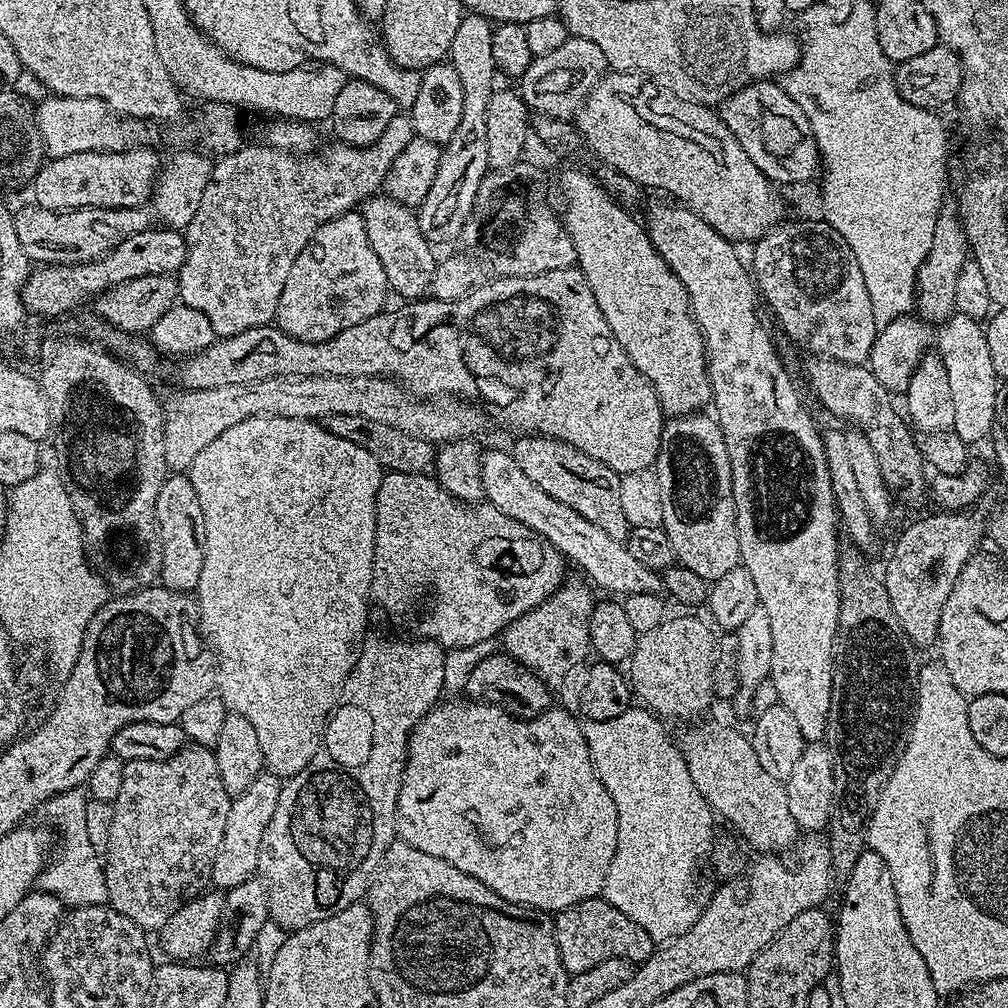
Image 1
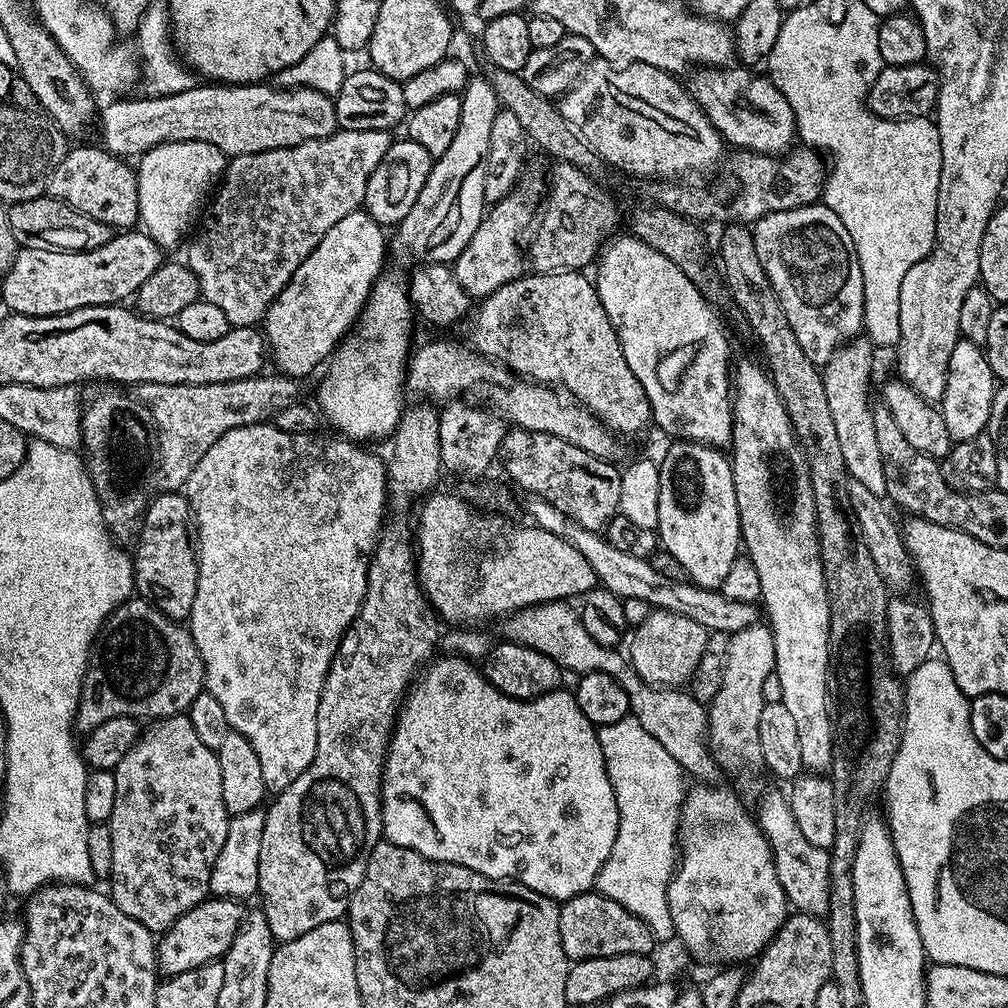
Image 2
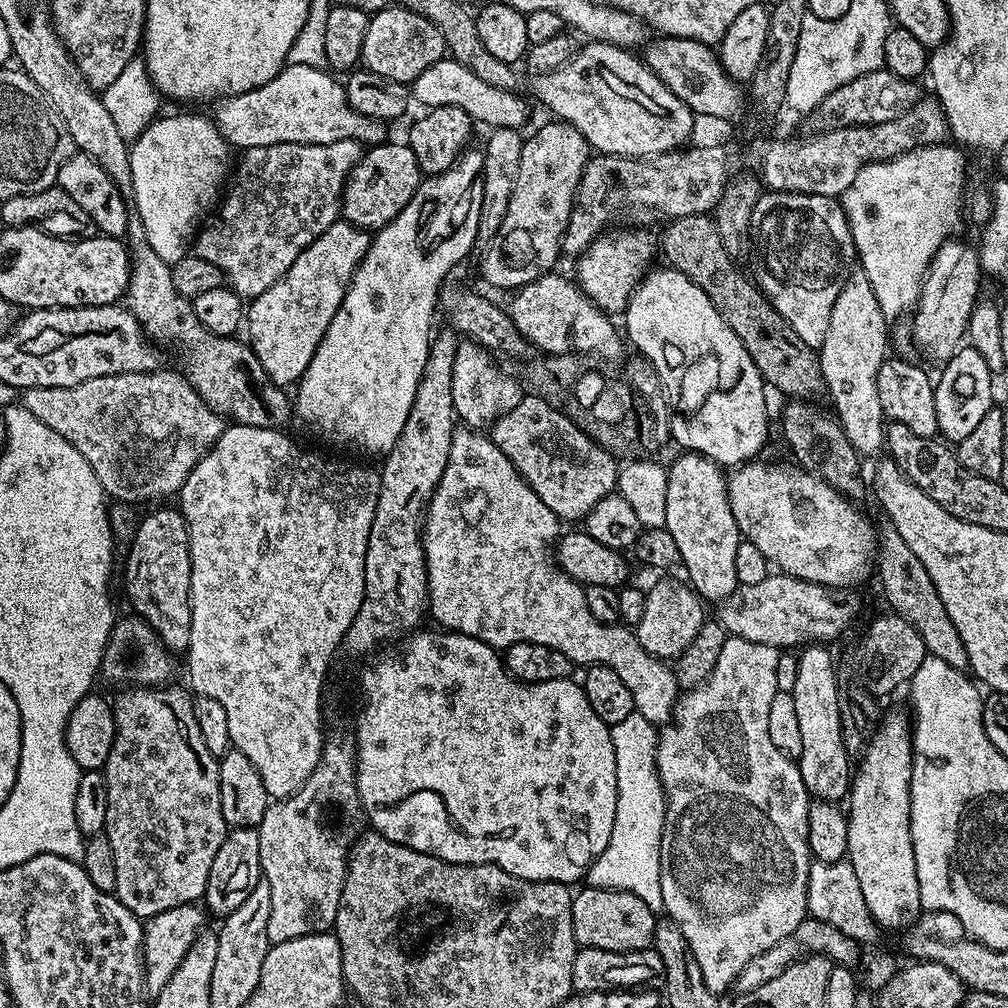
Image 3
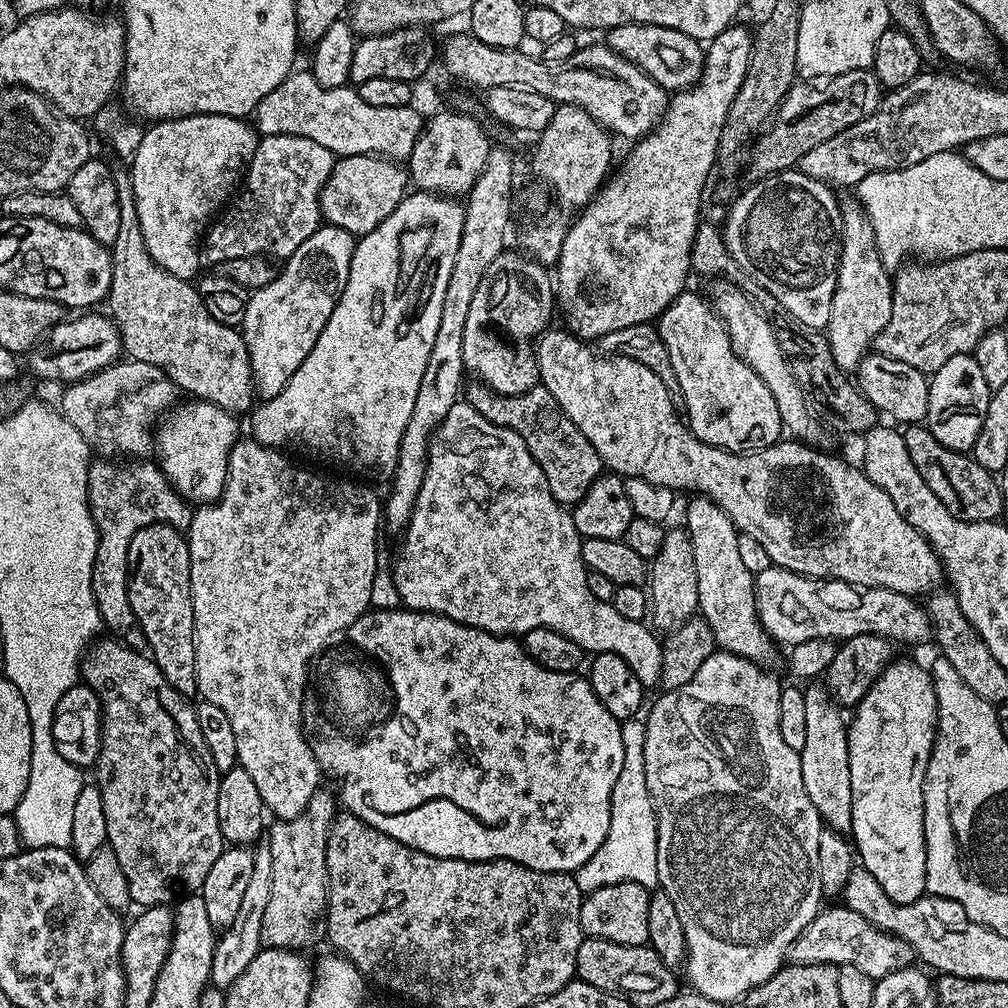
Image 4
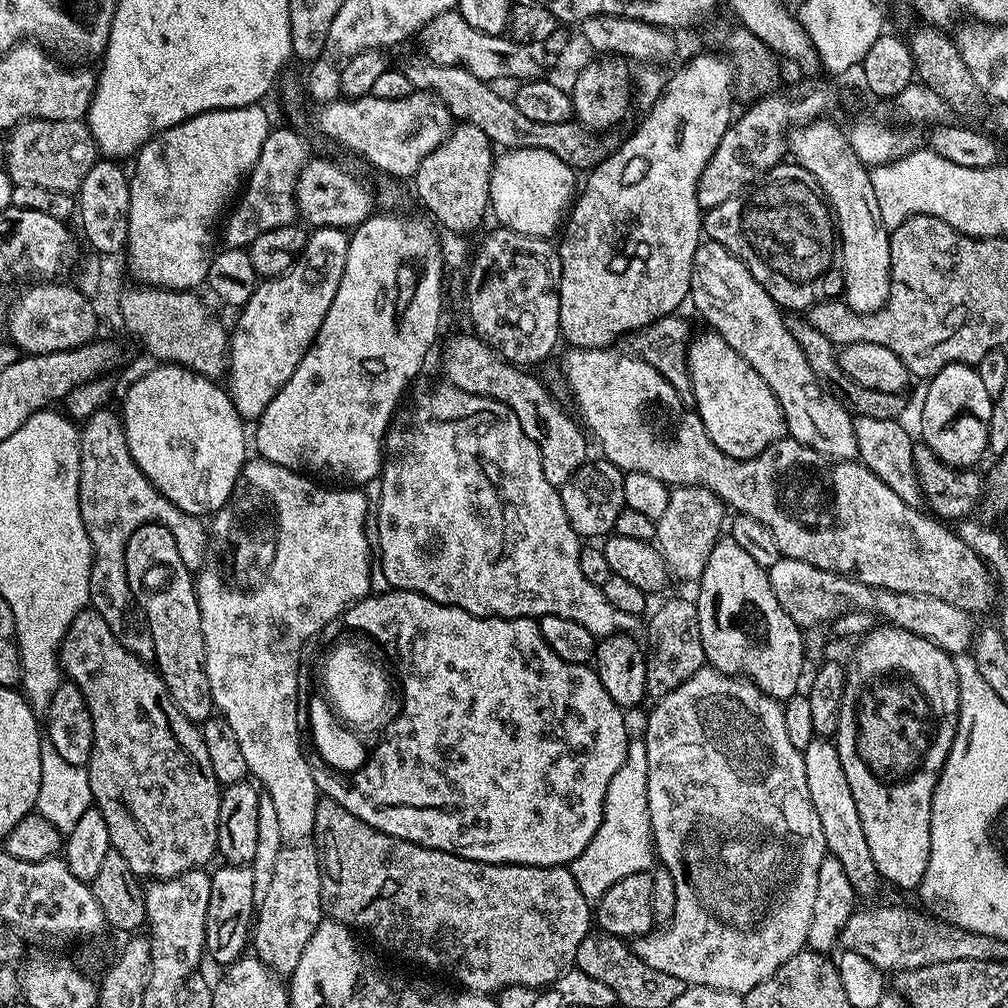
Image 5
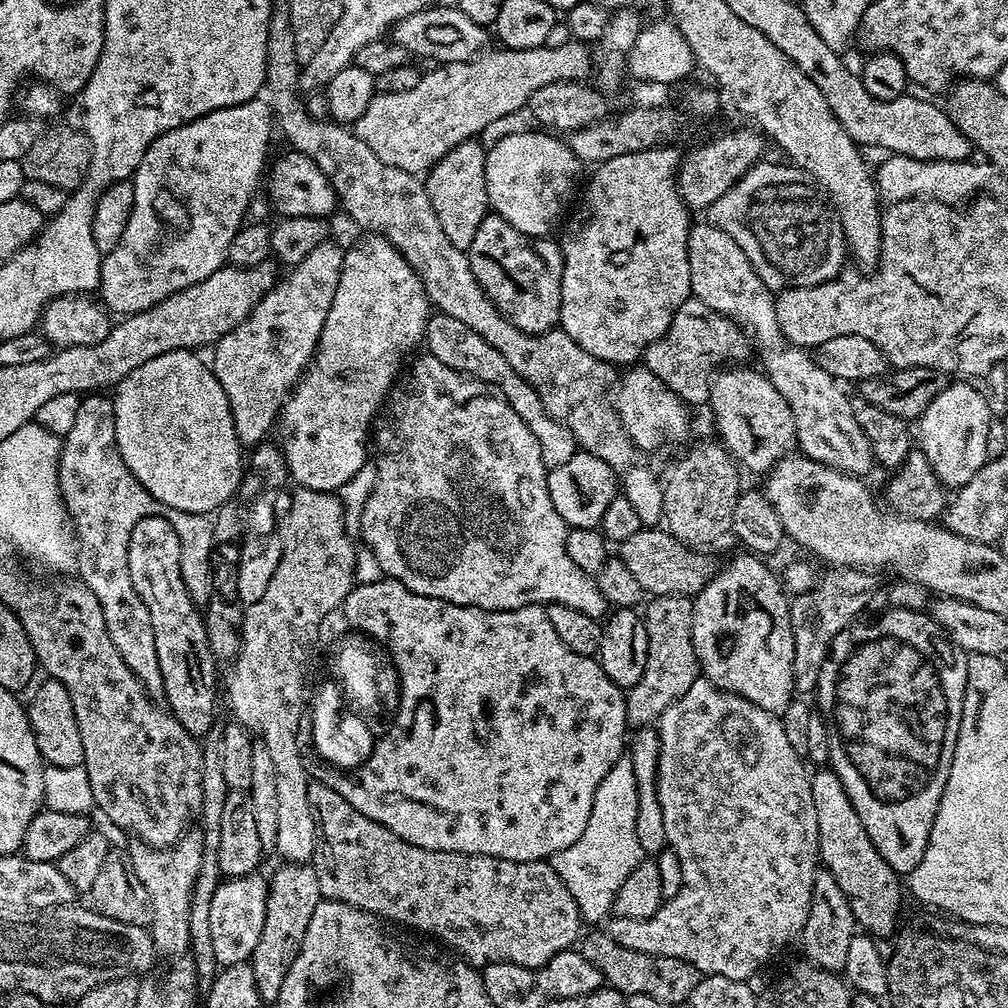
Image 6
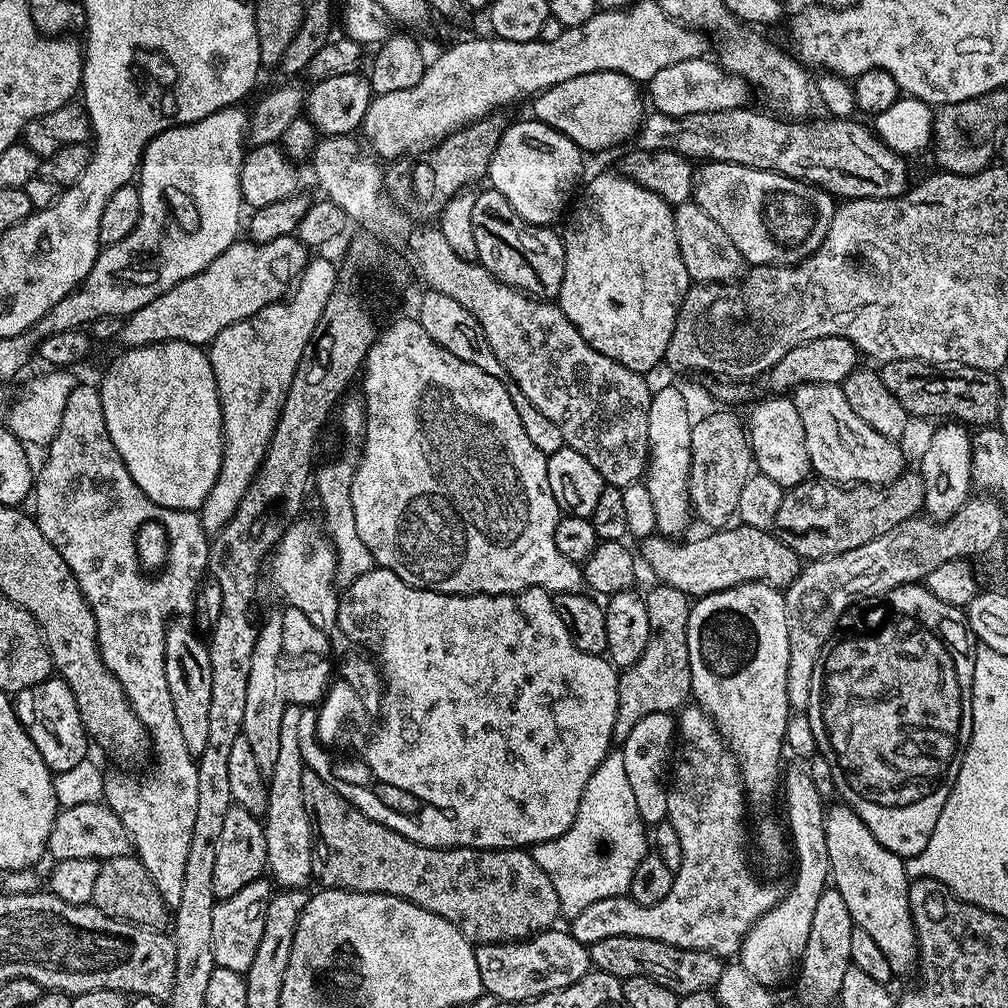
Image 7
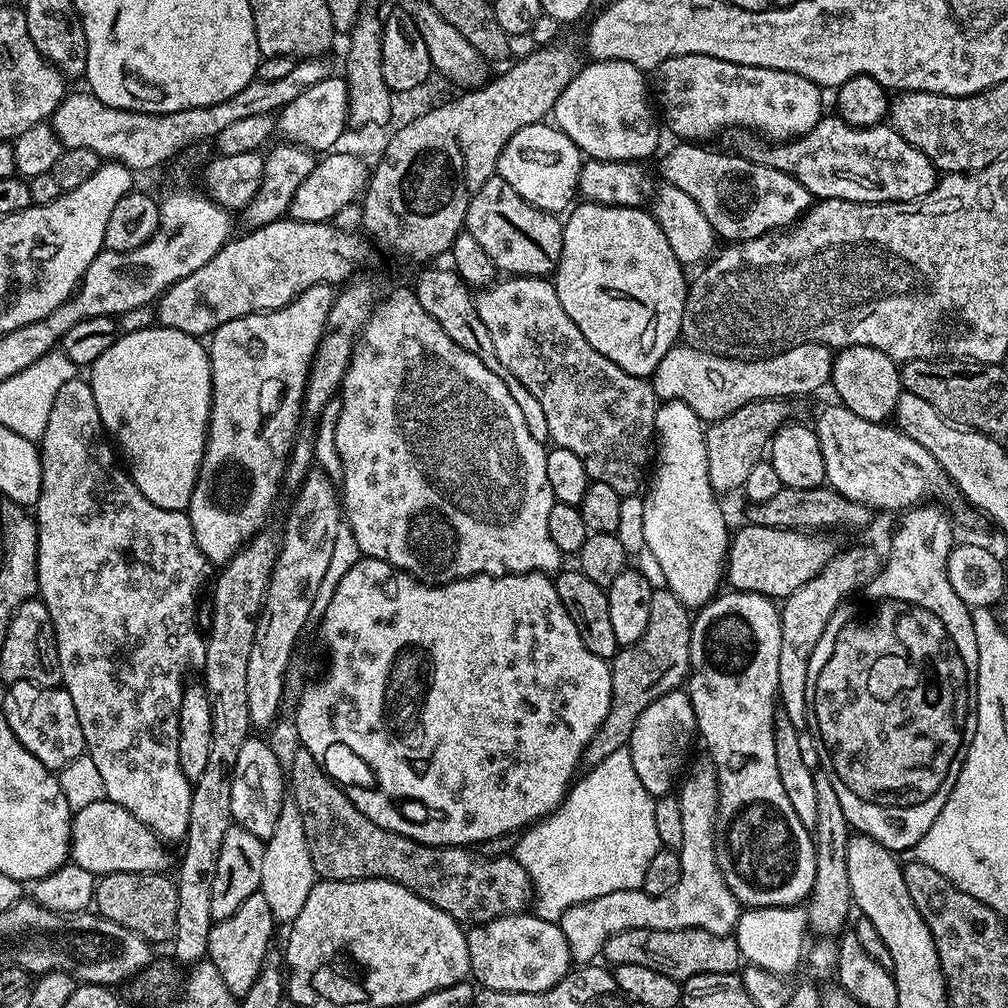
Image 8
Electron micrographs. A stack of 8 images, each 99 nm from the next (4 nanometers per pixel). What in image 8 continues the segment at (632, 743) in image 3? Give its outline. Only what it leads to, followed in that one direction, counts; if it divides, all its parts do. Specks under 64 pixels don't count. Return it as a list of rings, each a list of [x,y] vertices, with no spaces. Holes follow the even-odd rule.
[[[627,748],[614,750],[606,762],[598,762],[598,766],[587,769],[583,774],[584,777],[581,775],[569,787],[568,795],[556,811],[543,820],[536,821],[519,837],[521,840],[517,839],[514,844],[516,860],[532,879],[535,904],[537,903],[536,908],[534,904],[535,915],[544,920],[559,922],[573,902],[602,898],[602,894],[618,890],[642,889],[646,866],[650,866],[654,854],[662,846],[658,830],[654,827],[656,800],[644,791],[642,782],[638,782],[638,774],[634,774],[634,762]]]

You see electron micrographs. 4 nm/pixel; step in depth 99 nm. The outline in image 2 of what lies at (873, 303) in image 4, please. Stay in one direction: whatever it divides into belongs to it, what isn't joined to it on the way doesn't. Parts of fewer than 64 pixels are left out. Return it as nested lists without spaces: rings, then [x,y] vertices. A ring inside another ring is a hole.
[[[849,339],[823,365],[822,375],[826,386],[826,402],[830,402],[830,414],[834,418],[842,458],[846,458],[848,475],[862,482],[862,486],[866,486],[866,490],[871,490],[875,496],[883,497],[886,493],[886,470],[882,470],[882,450],[878,446],[878,430],[874,430],[874,404],[868,401],[872,352],[873,345],[867,339]]]

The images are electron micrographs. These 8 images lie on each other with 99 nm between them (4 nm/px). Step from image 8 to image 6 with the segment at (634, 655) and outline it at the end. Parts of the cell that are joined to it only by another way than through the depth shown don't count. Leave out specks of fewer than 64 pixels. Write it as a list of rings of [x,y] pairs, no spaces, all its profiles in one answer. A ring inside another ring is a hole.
[[[658,596],[649,599],[647,604],[648,609],[642,612],[648,635],[646,670],[642,670],[642,678],[638,678],[633,688],[627,689],[624,697],[626,718],[632,726],[655,725],[666,706],[682,698],[701,675],[692,642],[693,601],[687,596]]]

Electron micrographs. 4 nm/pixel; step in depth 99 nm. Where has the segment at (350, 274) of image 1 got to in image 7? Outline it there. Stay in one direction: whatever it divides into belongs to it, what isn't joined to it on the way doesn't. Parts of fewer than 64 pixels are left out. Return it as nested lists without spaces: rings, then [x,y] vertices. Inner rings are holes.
[[[309,259],[308,265],[304,268],[303,277],[295,285],[291,295],[281,300],[279,304],[271,304],[258,310],[258,314],[250,318],[234,322],[234,326],[226,326],[226,330],[222,330],[212,339],[207,353],[214,370],[222,410],[224,453],[220,473],[214,482],[214,490],[206,494],[206,502],[198,509],[205,532],[215,534],[226,526],[226,522],[230,522],[234,510],[238,510],[238,502],[242,502],[250,482],[256,477],[256,471],[259,470],[260,463],[264,461],[264,455],[270,446],[270,438],[276,429],[280,411],[286,402],[286,394],[290,390],[294,370],[298,370],[302,350],[306,350],[306,342],[310,342],[310,334],[314,334],[314,326],[318,326],[318,318],[322,318],[322,310],[326,310],[326,302],[330,302],[330,294],[334,294],[337,279],[337,265],[332,265],[328,260]]]

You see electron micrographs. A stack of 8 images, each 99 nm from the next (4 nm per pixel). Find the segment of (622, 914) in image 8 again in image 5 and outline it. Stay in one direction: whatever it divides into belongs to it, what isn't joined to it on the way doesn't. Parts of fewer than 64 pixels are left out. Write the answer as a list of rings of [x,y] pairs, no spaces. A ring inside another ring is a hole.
[[[705,666],[699,668],[686,682],[682,682],[682,686],[678,686],[678,690],[670,690],[670,694],[666,694],[651,706],[653,707],[652,713],[649,714],[648,725],[645,726],[644,733],[642,733],[642,739],[646,746],[646,766],[648,767],[650,826],[652,827],[653,841],[660,842],[660,840],[665,840],[666,843],[672,844],[664,852],[665,861],[663,860],[663,863],[670,866],[672,877],[676,883],[676,905],[674,906],[674,914],[671,920],[653,931],[647,932],[644,936],[636,937],[635,940],[631,941],[630,947],[638,959],[646,962],[646,966],[651,966],[654,970],[662,970],[662,974],[674,974],[674,978],[683,980],[685,985],[691,986],[697,984],[698,986],[710,986],[718,990],[730,990],[731,992],[743,994],[754,990],[754,986],[766,982],[766,978],[774,975],[787,960],[794,958],[794,954],[805,951],[808,943],[810,918],[814,918],[814,893],[818,891],[818,866],[822,866],[822,858],[826,854],[826,849],[824,846],[824,835],[822,834],[822,822],[818,822],[818,814],[814,811],[814,802],[810,802],[810,789],[806,786],[806,762],[804,761],[804,754],[801,749],[795,748],[790,743],[790,738],[786,735],[786,718],[784,717],[783,703],[770,698],[762,690],[758,690],[758,686],[754,686],[748,680],[745,680],[743,676],[728,676],[725,672],[720,672],[714,667]]]

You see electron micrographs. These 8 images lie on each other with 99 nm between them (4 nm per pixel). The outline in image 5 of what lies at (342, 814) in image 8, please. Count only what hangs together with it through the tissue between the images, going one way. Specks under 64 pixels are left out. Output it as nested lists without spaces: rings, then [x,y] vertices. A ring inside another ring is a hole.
[[[327,798],[316,801],[314,810],[314,847],[320,855],[320,907],[323,915],[339,924],[347,924],[353,930],[361,933],[369,932],[382,947],[412,964],[421,964],[424,968],[433,968],[436,972],[445,972],[457,980],[461,989],[470,992],[485,994],[498,994],[503,988],[510,986],[526,986],[527,988],[547,988],[559,976],[563,976],[569,968],[573,967],[578,954],[578,946],[582,946],[582,938],[586,938],[594,924],[594,908],[588,899],[578,890],[578,882],[574,882],[571,867],[557,866],[543,868],[529,864],[483,864],[477,860],[467,860],[442,850],[423,848],[402,838],[394,838],[350,814],[346,806]]]

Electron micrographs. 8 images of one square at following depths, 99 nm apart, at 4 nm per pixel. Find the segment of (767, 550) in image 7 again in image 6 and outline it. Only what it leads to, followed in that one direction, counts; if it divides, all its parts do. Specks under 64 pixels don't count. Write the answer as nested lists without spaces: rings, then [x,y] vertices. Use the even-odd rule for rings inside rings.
[[[641,526],[638,534],[626,538],[618,546],[618,558],[634,574],[638,586],[652,598],[658,596],[695,597],[712,581],[718,571],[707,551],[683,544],[678,537],[660,526]]]

